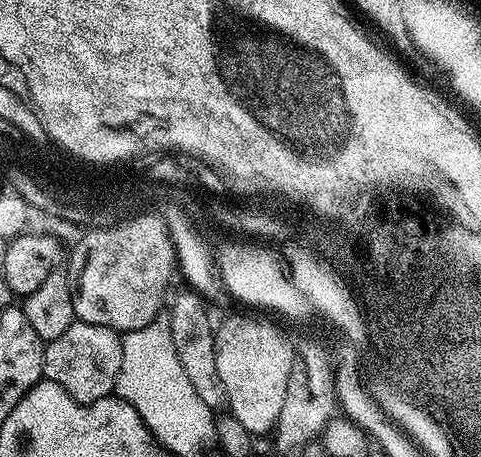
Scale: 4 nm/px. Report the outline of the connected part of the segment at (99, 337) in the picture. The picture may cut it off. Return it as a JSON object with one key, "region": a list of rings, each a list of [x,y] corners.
{"region":[[[79,320],[72,322],[58,340],[50,340],[44,348],[44,378],[58,384],[75,402],[84,406],[109,397],[115,391],[118,372],[122,368],[123,337],[109,326]]]}

